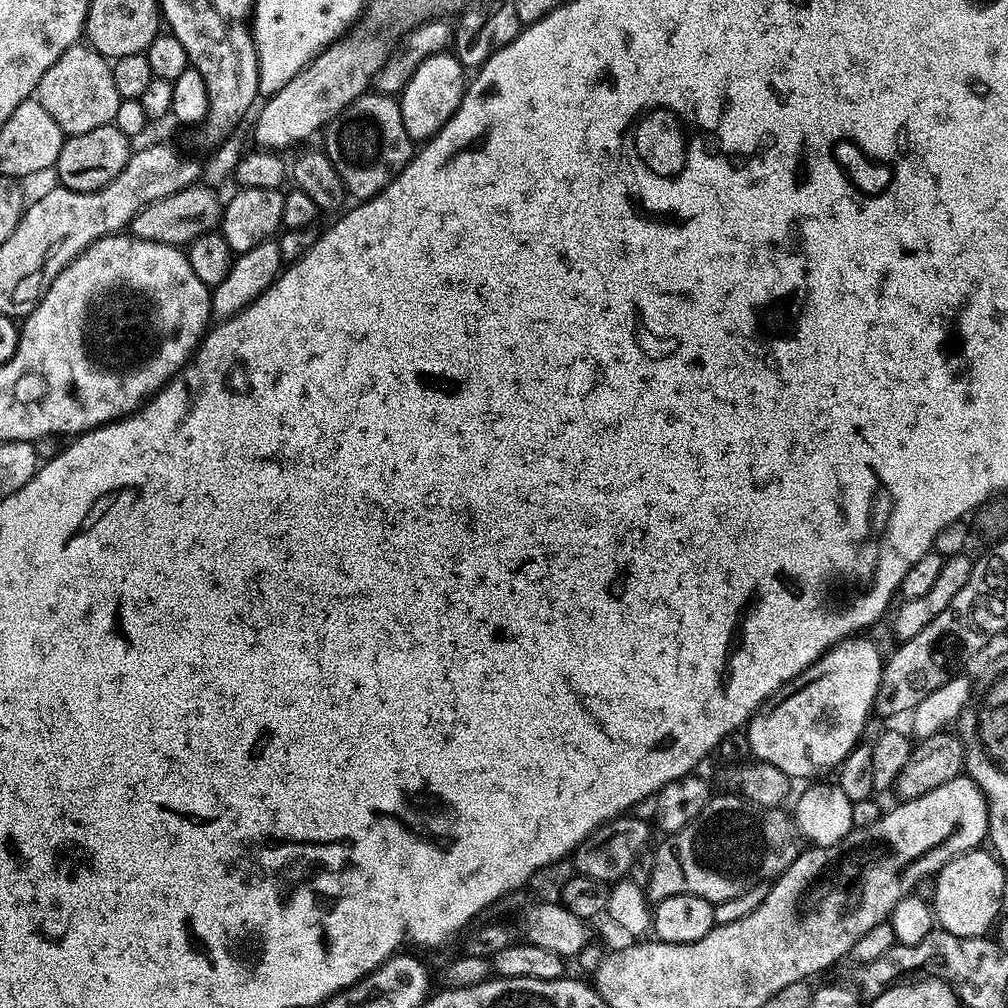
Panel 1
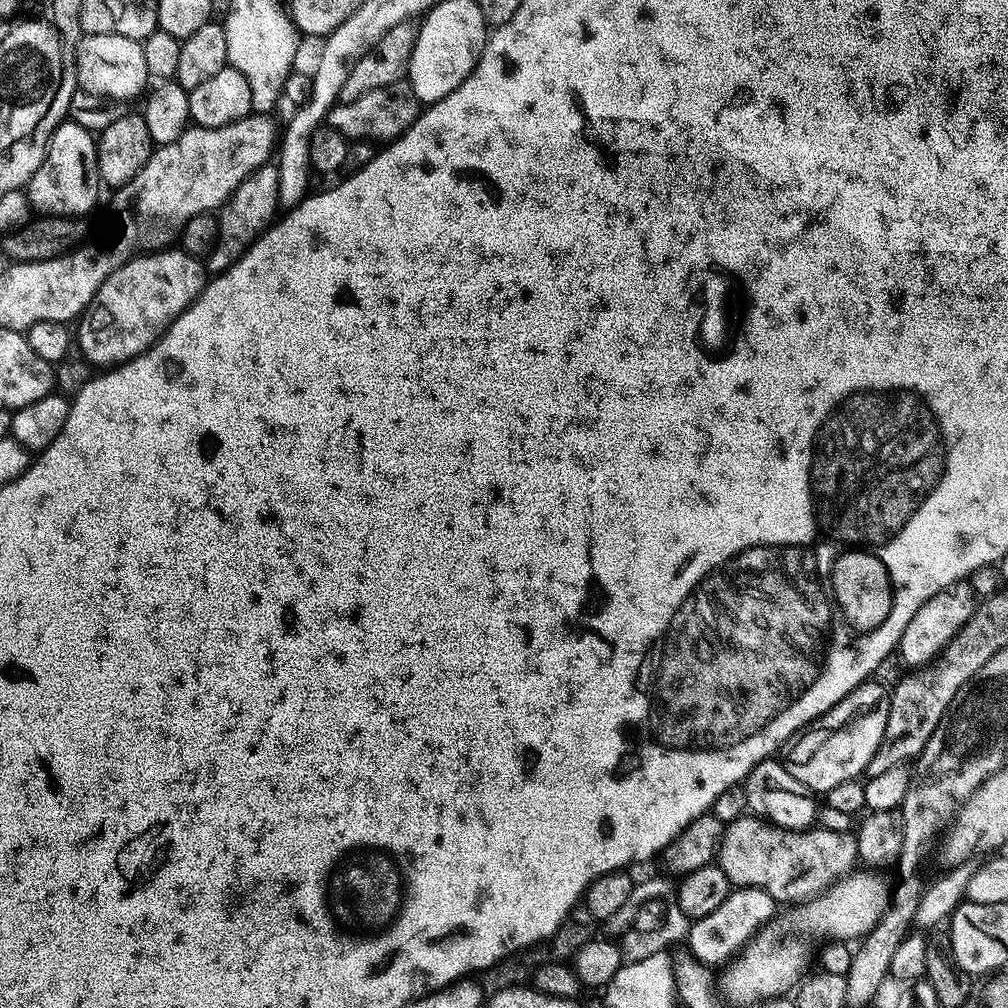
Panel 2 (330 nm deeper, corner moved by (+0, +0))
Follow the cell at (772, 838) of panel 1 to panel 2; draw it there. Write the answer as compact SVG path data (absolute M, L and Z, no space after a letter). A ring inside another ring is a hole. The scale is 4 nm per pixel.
M741 814L727 825L718 856L733 859L733 866L740 868L739 887L765 888L778 902L803 902L857 867L857 837L819 826L803 830L779 828L755 814Z

